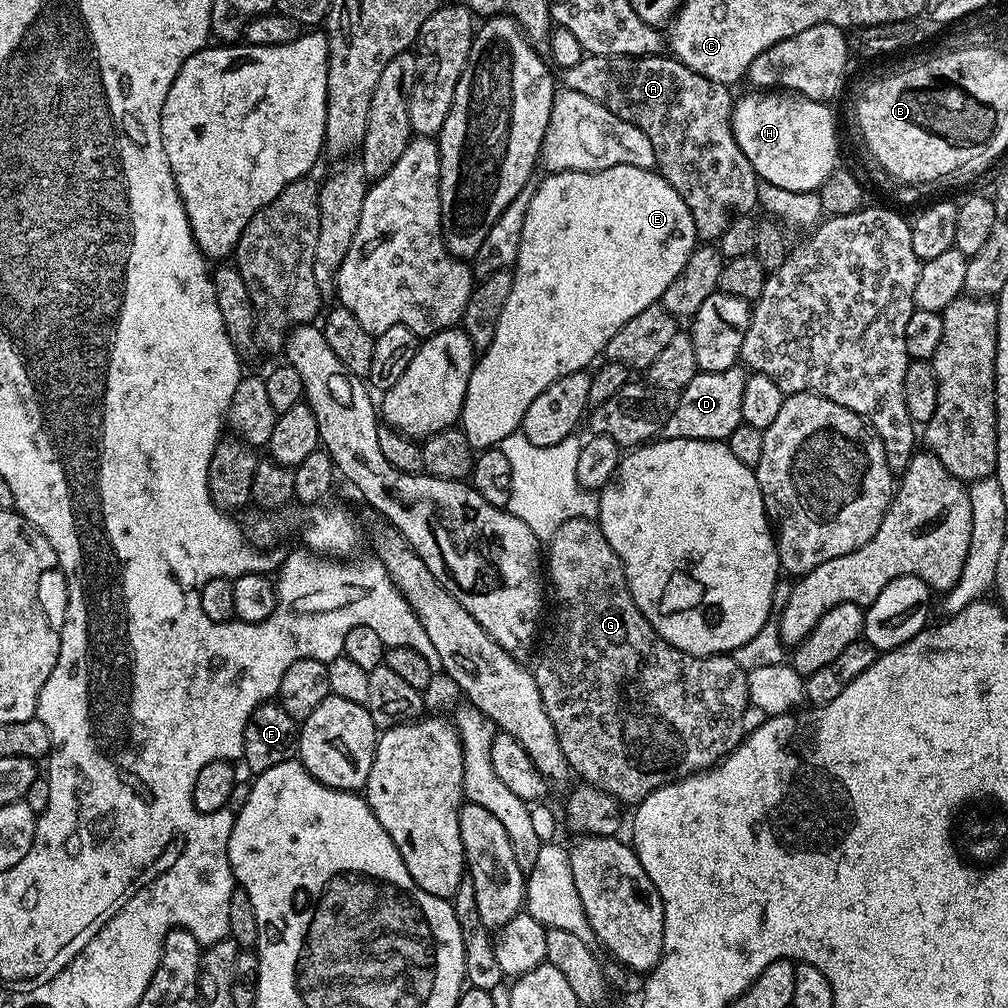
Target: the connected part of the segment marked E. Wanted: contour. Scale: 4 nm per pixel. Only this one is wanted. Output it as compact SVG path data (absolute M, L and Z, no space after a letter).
M623 164L597 172L553 172L543 178L544 181L536 184L534 198L530 198L530 210L526 210L526 226L522 226L522 246L518 246L518 258L511 269L510 298L506 298L506 306L502 306L502 314L496 323L490 346L483 349L473 363L464 408L460 412L459 427L464 429L468 445L473 450L497 447L510 434L521 431L526 410L530 410L530 402L534 402L534 398L538 398L538 394L542 394L546 386L558 382L558 378L585 371L589 367L587 364L603 353L606 342L610 342L610 338L614 338L614 334L618 334L618 330L622 330L622 326L626 326L626 322L630 322L634 314L642 314L642 310L659 301L670 282L674 282L674 278L682 274L682 266L686 266L690 254L698 247L694 218L690 218L686 202L682 202L678 190L674 190L674 186L670 186L670 182L663 180L660 173L653 169Z

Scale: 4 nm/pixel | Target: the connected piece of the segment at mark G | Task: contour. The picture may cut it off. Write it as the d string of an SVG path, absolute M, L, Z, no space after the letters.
M572 518L570 522L564 522L553 534L552 539L546 544L546 576L550 581L550 592L556 595L556 617L552 620L552 637L540 656L540 661L534 667L536 685L542 694L542 702L546 706L546 714L558 734L558 742L562 746L564 760L568 763L573 773L580 775L579 779L586 784L593 784L595 788L606 790L615 800L624 806L641 804L654 790L658 790L663 784L669 784L675 780L684 780L696 772L705 772L719 764L724 757L729 756L746 735L744 728L744 715L750 711L748 698L747 678L748 672L731 655L723 656L691 656L666 642L646 622L646 618L638 610L634 598L628 589L628 579L624 573L624 567L620 556L614 554L610 548L610 542L606 542L606 534L596 520Z

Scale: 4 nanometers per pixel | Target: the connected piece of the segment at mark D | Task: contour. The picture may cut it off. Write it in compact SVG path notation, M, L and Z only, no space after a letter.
M740 366L717 372L697 371L696 377L684 388L679 389L670 418L666 418L664 423L663 439L727 441L728 435L742 423L742 390L746 390L748 377L749 373Z

